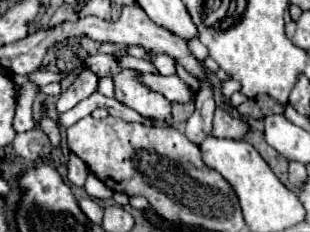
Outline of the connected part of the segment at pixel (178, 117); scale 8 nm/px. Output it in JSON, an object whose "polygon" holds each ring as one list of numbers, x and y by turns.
{"polygon":[[192,101,192,105,172,105,172,123,174,123,174,127,182,129,186,119,192,115,192,109,194,109,194,101]]}

